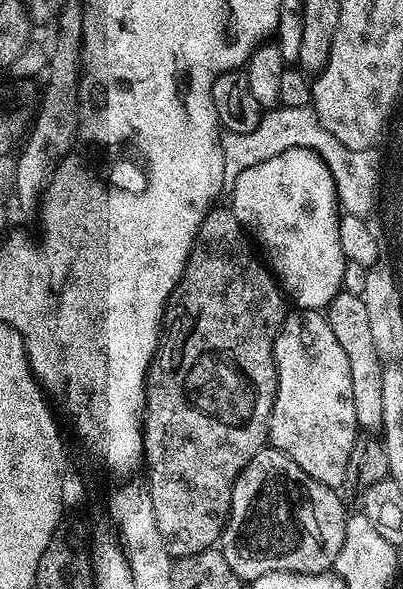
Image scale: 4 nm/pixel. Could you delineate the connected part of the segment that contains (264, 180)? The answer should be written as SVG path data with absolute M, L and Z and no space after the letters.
M309 147L288 149L244 169L238 177L232 178L231 208L242 226L251 231L252 240L259 249L261 244L266 257L264 260L279 278L282 290L292 300L294 297L298 301L296 304L302 309L324 310L330 298L342 288L347 258L341 250L341 229L337 226L337 187L333 184L328 168L323 163L321 165L313 151Z

